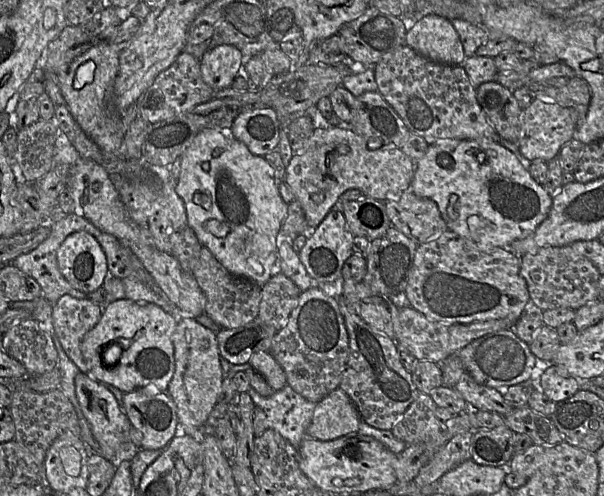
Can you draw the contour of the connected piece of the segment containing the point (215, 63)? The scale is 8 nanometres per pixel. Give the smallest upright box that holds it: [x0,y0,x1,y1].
[200,45,241,91]

